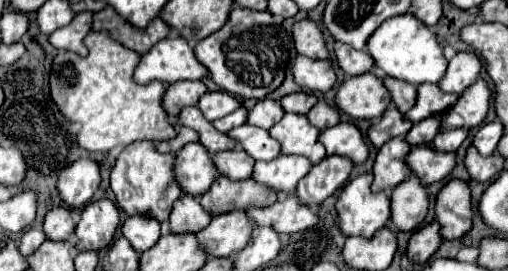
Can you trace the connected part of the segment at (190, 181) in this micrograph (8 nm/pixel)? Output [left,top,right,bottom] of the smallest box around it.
[173,143,217,197]

